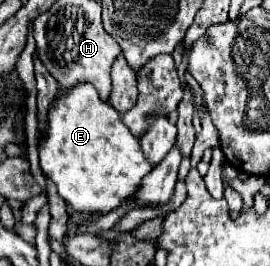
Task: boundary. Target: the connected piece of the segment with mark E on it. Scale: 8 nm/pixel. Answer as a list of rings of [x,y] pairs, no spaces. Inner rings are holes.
[[[78,84],[68,92],[60,92],[56,106],[48,114],[48,134],[40,144],[40,166],[42,172],[56,184],[58,194],[76,212],[86,212],[92,216],[110,214],[124,202],[134,200],[142,178],[152,170],[150,162],[144,158],[138,138],[134,138],[122,124],[120,114],[108,102],[100,100],[98,90],[92,84]]]

